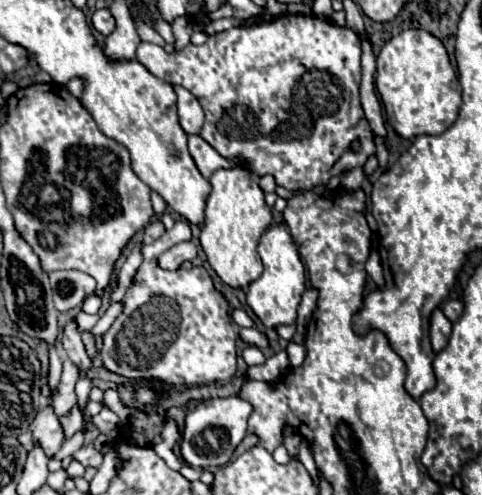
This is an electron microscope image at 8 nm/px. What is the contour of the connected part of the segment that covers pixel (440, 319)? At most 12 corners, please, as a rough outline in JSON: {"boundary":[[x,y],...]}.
{"boundary":[[436,308],[430,316],[434,354],[448,344],[450,320]]}

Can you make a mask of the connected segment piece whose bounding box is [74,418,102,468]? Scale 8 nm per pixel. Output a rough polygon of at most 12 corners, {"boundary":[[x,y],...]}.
{"boundary":[[84,418],[90,430],[84,434],[84,446],[74,454],[84,466],[100,468],[102,454],[94,448],[100,432]]}

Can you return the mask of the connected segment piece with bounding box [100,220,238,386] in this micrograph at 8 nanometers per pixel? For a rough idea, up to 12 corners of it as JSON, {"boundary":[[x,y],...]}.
{"boundary":[[142,248],[104,366],[174,386],[228,380],[236,328],[202,266],[156,258]]}

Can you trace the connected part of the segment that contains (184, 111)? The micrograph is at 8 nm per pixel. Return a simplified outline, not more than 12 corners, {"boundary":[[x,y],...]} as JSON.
{"boundary":[[182,86],[178,94],[180,126],[198,134],[204,126],[204,110],[196,96]]}

